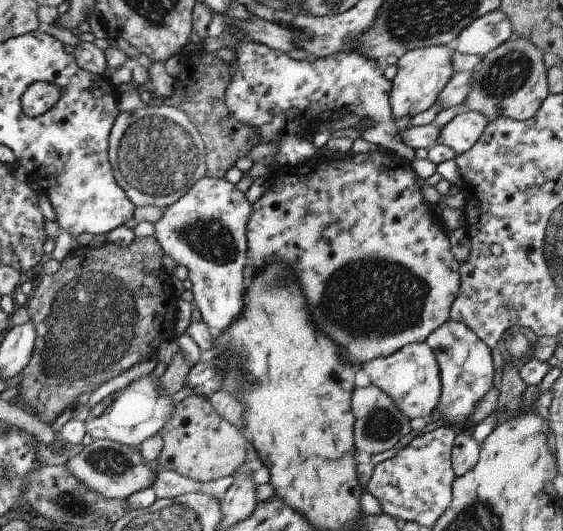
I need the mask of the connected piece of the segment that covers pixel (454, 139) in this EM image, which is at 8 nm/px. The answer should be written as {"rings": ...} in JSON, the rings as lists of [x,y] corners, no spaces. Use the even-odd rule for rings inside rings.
{"rings":[[[466,110],[443,126],[436,142],[449,146],[460,155],[479,140],[489,121],[482,112]]]}

